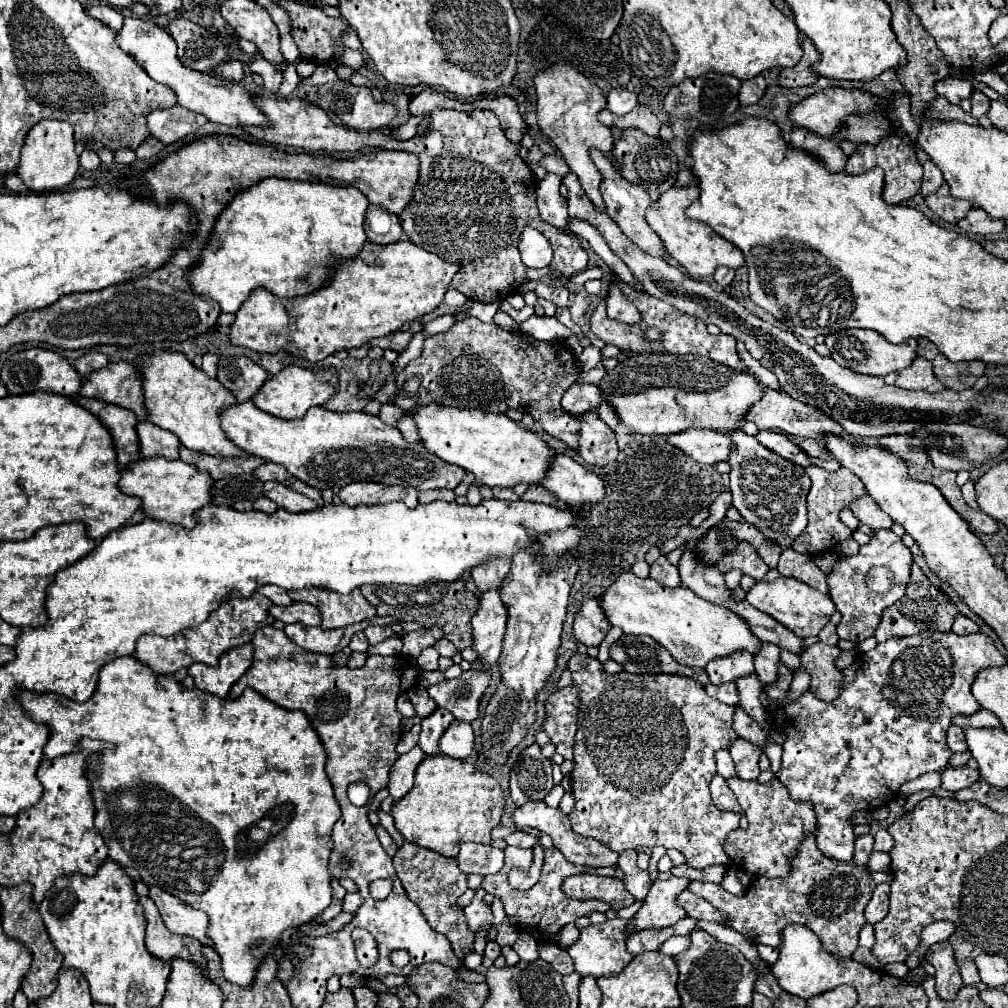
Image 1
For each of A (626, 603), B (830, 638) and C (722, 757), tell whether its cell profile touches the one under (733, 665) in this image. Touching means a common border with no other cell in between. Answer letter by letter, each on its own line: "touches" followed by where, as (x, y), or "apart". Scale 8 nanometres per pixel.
A: touches (728, 654)
B: apart
C: apart

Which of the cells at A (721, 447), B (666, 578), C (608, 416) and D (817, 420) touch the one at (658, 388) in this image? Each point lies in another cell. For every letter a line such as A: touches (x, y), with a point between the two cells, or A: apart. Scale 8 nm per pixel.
A: touches (696, 427)
B: apart
C: touches (614, 411)
D: touches (753, 402)

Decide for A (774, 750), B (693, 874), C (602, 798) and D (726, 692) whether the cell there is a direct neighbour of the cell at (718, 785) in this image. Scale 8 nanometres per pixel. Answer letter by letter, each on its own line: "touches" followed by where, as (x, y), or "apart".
A: apart
B: apart
C: touches (714, 802)
D: apart

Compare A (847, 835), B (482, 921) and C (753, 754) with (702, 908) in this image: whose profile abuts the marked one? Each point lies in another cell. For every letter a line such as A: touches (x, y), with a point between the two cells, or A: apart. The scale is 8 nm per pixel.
A: apart
B: apart
C: apart

